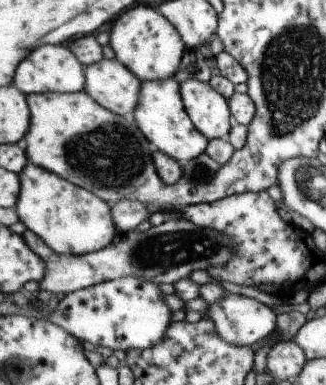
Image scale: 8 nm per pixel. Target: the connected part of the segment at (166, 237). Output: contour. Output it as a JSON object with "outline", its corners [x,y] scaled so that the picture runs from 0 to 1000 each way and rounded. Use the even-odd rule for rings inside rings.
{"outline":[[[555,561],[488,587],[466,584],[448,603],[396,603],[393,608],[368,603],[359,626],[337,644],[258,662],[184,662],[153,647],[150,634],[86,592],[67,610],[80,631],[89,631],[92,647],[138,673],[141,719],[113,732],[123,748],[135,756],[202,766],[383,717],[445,722],[482,740],[534,740],[558,725],[580,722],[595,704],[632,706],[656,691],[706,686],[721,642],[693,605],[650,592],[617,595],[589,571],[571,571]]]}

